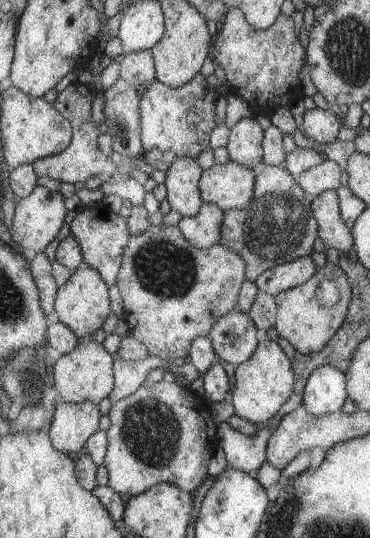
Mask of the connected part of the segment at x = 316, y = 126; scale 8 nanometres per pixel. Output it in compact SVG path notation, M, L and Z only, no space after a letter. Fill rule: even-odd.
M315 107L304 113L303 132L307 138L313 138L321 146L335 142L337 132L341 128L338 116L331 113L330 109L320 109Z

